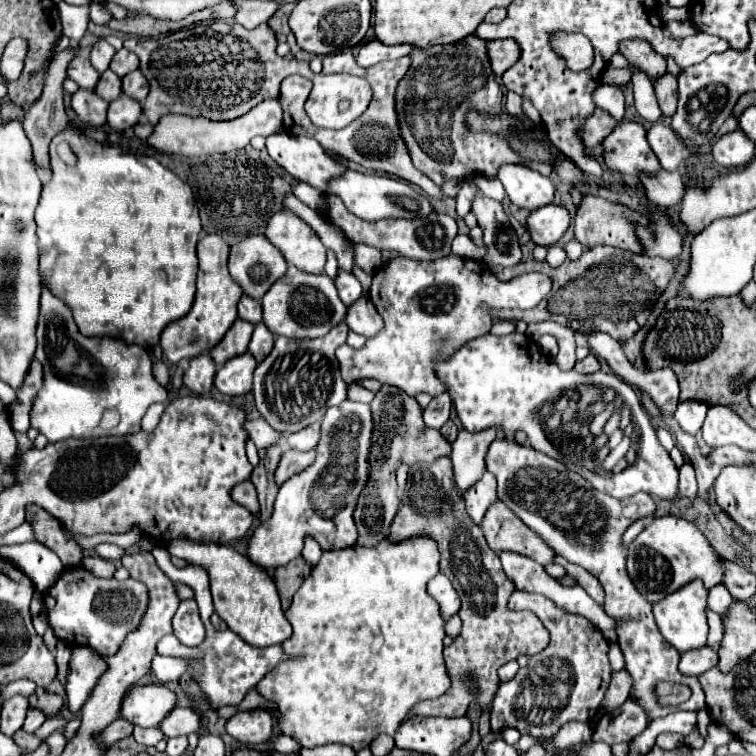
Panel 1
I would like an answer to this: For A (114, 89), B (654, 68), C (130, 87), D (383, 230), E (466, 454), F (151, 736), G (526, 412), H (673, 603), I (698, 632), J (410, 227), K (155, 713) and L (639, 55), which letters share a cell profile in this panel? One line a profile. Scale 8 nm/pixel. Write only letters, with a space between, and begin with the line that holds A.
A
B L
C
D J
E
F
G
H I
K

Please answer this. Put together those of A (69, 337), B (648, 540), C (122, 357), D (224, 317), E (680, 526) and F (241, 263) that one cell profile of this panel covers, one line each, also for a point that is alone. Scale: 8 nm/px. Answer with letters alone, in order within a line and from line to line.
A C
B E
D
F

